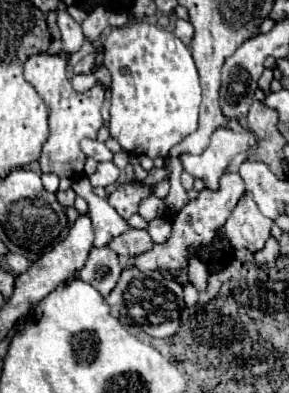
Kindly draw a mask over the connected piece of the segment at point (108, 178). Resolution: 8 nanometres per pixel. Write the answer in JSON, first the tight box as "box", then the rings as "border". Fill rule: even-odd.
{"box":[90,161,120,187],"border":[[[110,161],[110,163],[100,163],[100,169],[90,177],[90,181],[92,181],[92,185],[108,187],[110,183],[116,183],[118,175],[120,175],[120,169],[114,165],[113,161]],[[108,167],[110,167],[110,171],[108,171]]]}

